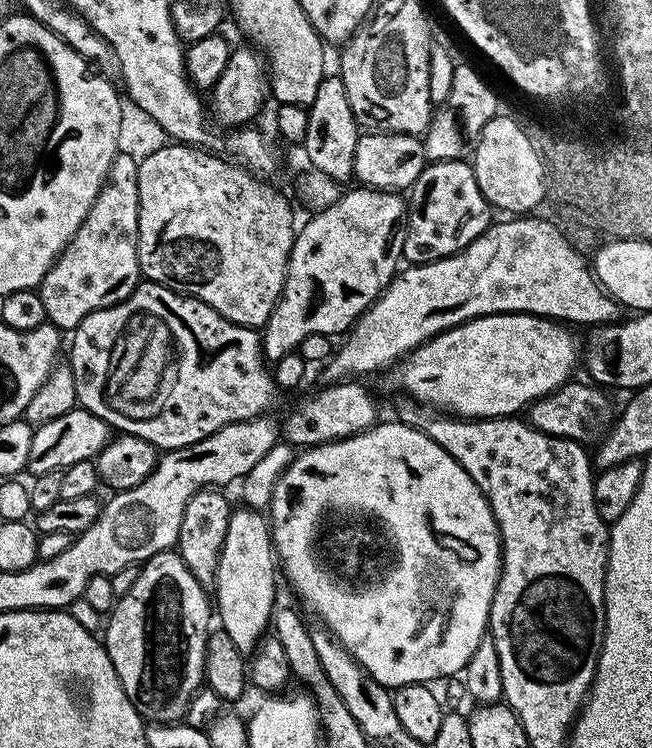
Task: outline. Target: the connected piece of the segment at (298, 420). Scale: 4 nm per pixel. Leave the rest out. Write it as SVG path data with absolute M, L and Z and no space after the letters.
M332 382L317 394L316 400L304 400L292 412L292 417L282 424L282 432L286 435L287 443L293 446L315 446L332 444L335 440L345 440L347 436L357 436L377 423L376 400L363 388L360 382Z

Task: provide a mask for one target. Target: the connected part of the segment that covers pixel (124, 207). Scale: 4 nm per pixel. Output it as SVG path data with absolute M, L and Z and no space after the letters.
M111 186L100 189L82 226L40 283L38 291L42 306L46 306L47 323L61 330L74 330L82 318L95 312L103 313L104 308L112 308L131 297L142 280L138 258L139 217L140 204L135 191L119 192Z

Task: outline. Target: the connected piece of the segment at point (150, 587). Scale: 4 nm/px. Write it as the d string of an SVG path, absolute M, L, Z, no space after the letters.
M176 550L159 552L157 556L145 560L138 574L138 582L134 582L134 586L130 586L130 590L117 599L107 617L102 643L122 682L122 690L126 690L126 698L130 698L145 721L174 724L189 715L192 700L204 684L206 642L210 631L208 619L213 619L213 616L209 593L198 582L198 578L190 574L186 562L182 562Z

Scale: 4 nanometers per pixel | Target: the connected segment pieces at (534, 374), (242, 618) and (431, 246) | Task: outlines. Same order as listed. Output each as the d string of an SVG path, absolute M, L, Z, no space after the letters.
M525 312L477 316L456 328L447 328L408 353L395 365L396 384L418 404L441 408L441 413L456 418L512 418L573 379L576 364L578 368L578 348L576 352L576 340L567 331L571 332L563 323Z
M237 507L230 518L230 526L226 526L226 542L218 558L214 612L218 620L220 616L219 627L234 638L234 646L238 646L240 652L255 653L273 623L273 611L278 604L276 572L278 576L278 557L272 546L269 517L255 508Z
M460 158L425 163L406 196L403 259L413 265L429 264L453 256L483 234L493 223L492 215L493 209L480 193L471 163Z

